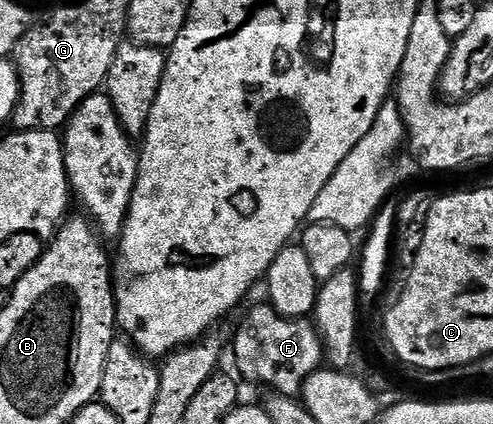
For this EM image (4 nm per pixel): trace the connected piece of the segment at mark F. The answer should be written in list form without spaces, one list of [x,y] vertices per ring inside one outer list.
[[[262,303],[243,319],[242,326],[234,333],[234,361],[248,380],[267,385],[270,391],[283,397],[297,398],[307,379],[323,368],[324,346],[317,328],[309,320],[281,317],[271,305]]]

